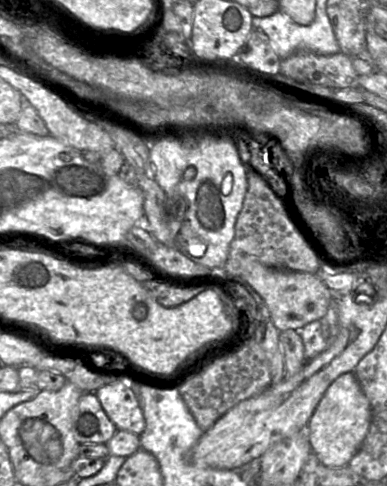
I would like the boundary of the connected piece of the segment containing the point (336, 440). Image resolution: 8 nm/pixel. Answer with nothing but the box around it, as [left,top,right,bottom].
[307,372,371,467]

